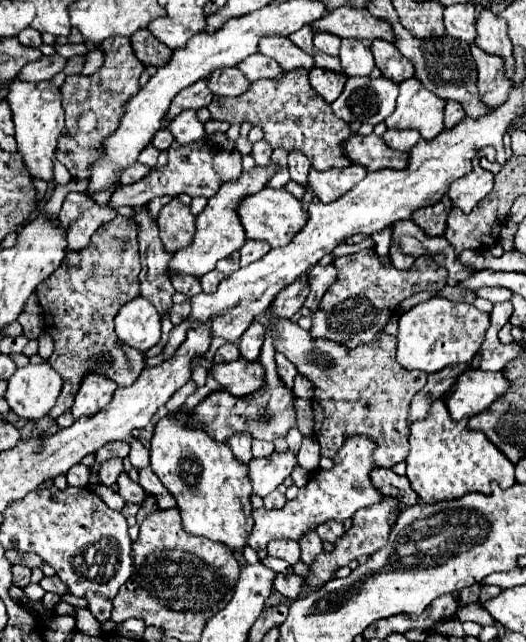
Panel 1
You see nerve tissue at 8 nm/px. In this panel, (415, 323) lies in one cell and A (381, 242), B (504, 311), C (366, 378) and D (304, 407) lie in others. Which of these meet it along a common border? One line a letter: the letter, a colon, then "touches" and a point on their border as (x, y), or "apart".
A: apart
B: touches (489, 324)
C: touches (401, 364)
D: apart

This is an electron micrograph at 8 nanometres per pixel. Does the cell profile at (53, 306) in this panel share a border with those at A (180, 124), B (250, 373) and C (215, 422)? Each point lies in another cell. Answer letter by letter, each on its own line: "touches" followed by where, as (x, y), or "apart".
A: apart
B: apart
C: apart

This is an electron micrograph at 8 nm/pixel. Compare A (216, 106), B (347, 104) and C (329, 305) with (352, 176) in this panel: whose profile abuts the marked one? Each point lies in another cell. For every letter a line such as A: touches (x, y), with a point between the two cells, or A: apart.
A: touches (331, 168)
B: apart
C: apart

